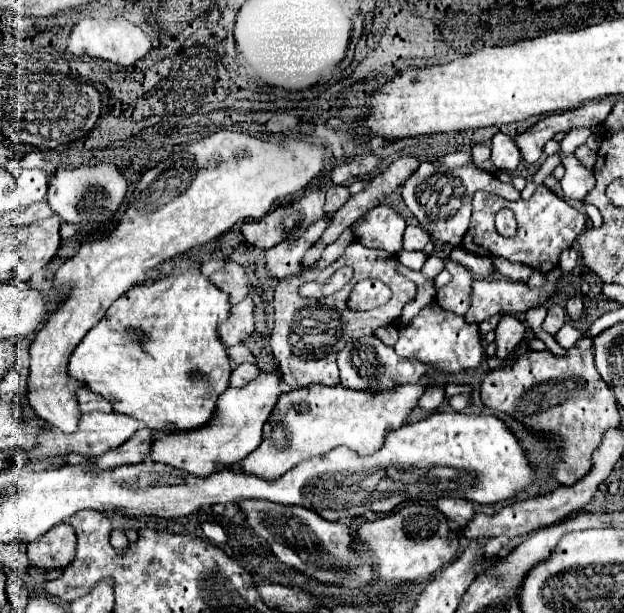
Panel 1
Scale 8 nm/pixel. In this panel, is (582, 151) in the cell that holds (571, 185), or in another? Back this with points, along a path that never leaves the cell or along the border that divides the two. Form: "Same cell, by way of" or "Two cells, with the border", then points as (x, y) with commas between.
Two cells, with the border (574, 153), (577, 159), (587, 169), (593, 171)

